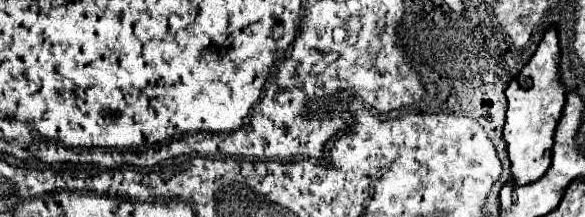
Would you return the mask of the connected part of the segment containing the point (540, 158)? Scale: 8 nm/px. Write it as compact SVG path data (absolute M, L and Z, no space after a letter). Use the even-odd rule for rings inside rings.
M551 27L535 55L529 59L529 63L521 69L521 73L509 83L505 95L509 101L507 107L507 123L503 129L503 137L507 141L507 153L511 159L511 179L517 185L527 185L537 181L551 165L551 147L553 147L553 133L557 127L557 121L561 119L561 109L565 105L565 85L561 83L561 71L559 71L559 35L557 29Z

